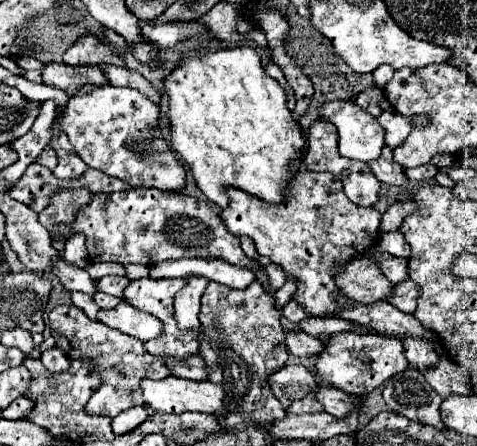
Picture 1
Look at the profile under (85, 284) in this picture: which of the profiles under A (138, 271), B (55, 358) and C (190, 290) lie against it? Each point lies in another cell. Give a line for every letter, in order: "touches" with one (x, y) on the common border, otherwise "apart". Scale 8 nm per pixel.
A: apart
B: apart
C: apart

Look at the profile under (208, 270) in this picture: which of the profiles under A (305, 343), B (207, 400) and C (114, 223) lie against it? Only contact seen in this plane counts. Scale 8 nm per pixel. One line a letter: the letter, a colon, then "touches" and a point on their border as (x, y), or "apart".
A: apart
B: apart
C: touches (205, 257)

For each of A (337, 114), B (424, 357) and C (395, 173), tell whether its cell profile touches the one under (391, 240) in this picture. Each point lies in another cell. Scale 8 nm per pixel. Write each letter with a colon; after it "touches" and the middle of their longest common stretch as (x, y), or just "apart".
A: apart
B: apart
C: apart

